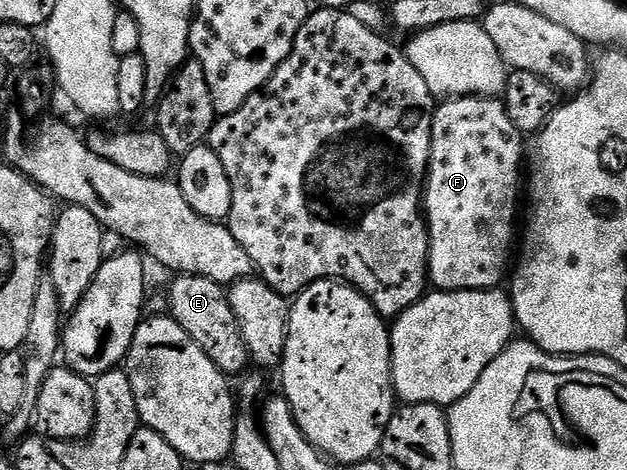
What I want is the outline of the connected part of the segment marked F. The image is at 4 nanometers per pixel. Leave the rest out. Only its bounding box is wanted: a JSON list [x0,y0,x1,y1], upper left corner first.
[423,97,527,290]

